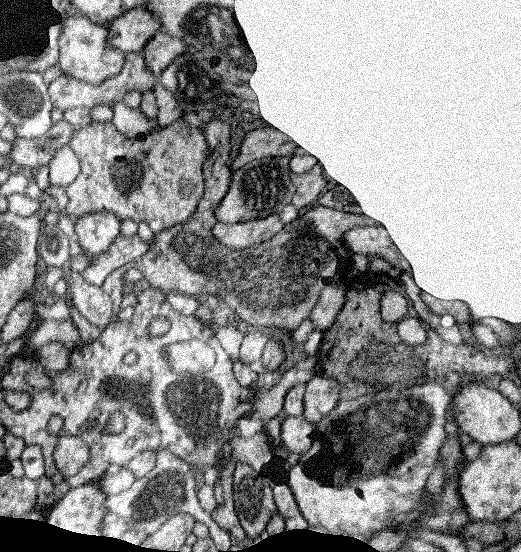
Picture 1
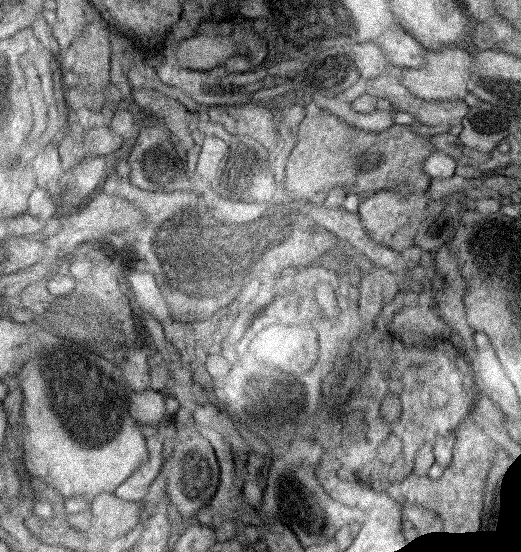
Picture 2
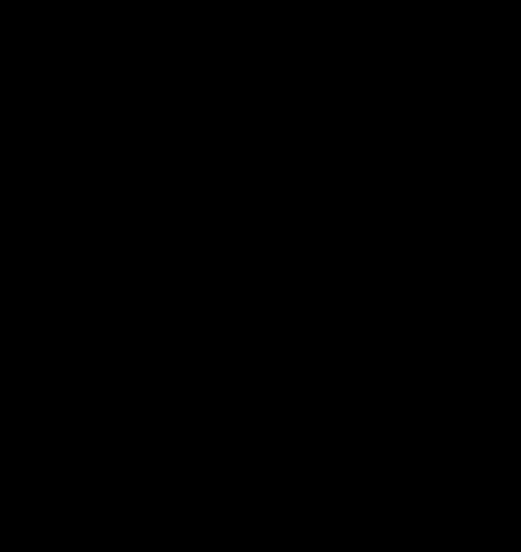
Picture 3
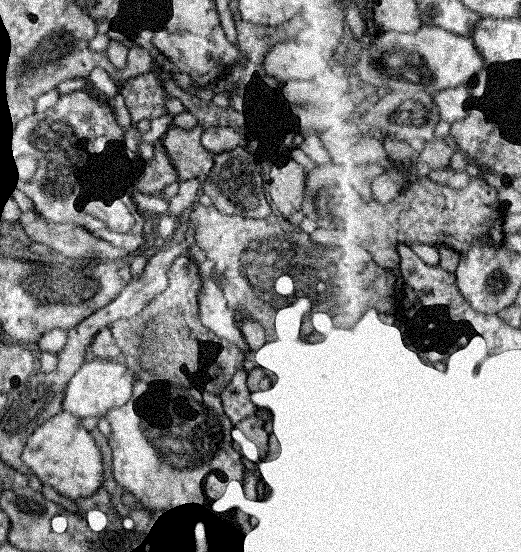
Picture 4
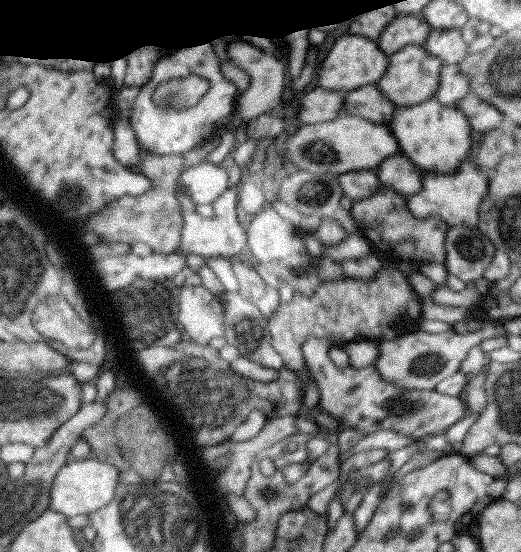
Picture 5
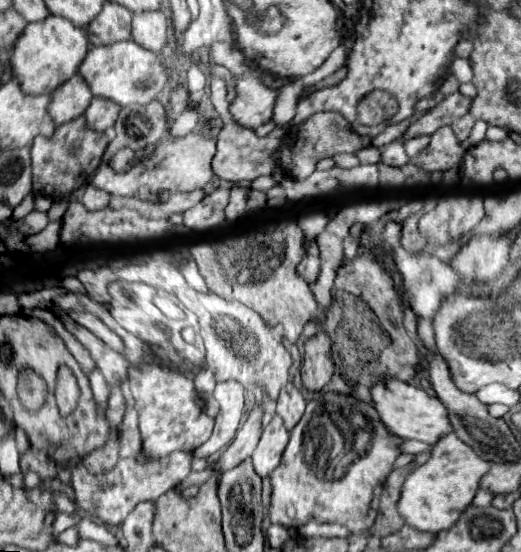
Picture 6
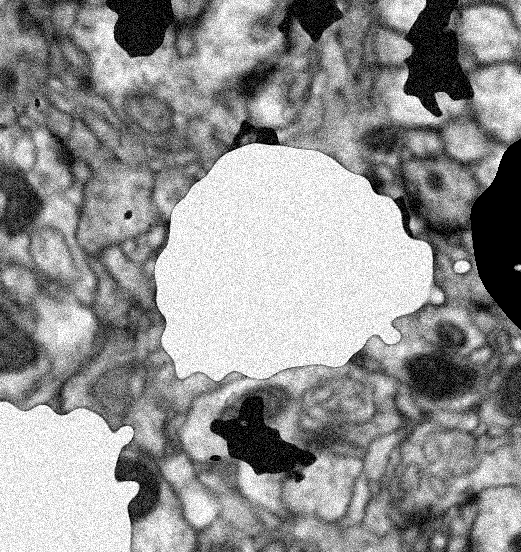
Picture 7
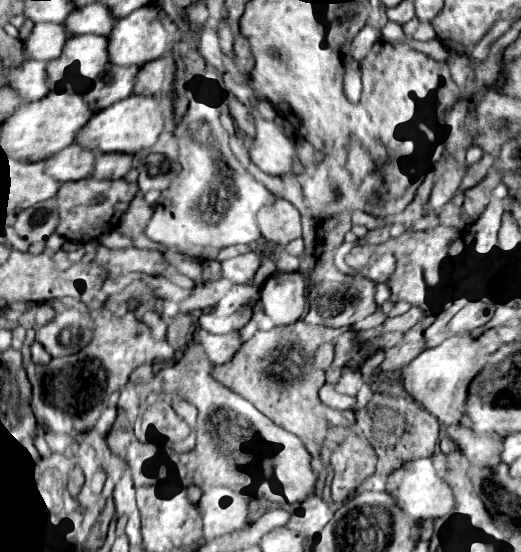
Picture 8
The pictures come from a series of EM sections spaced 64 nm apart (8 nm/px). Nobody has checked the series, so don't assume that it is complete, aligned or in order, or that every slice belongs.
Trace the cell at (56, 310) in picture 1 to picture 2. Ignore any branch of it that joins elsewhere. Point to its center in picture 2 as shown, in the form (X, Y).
(406, 299)

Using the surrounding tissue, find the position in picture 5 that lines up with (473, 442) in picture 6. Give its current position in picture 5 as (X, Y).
(35, 511)

